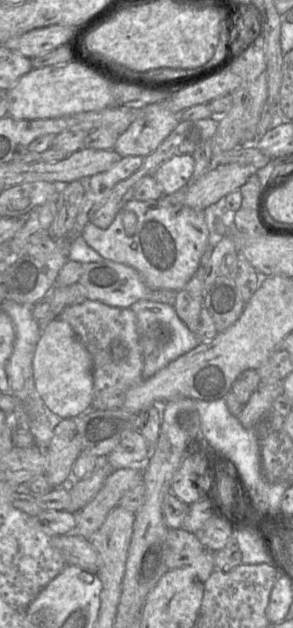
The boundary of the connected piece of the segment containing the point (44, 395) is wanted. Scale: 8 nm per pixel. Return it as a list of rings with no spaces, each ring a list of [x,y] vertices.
[[[59,318],[43,329],[37,343],[32,369],[35,388],[45,406],[62,419],[78,417],[91,408],[93,360],[71,325]]]

